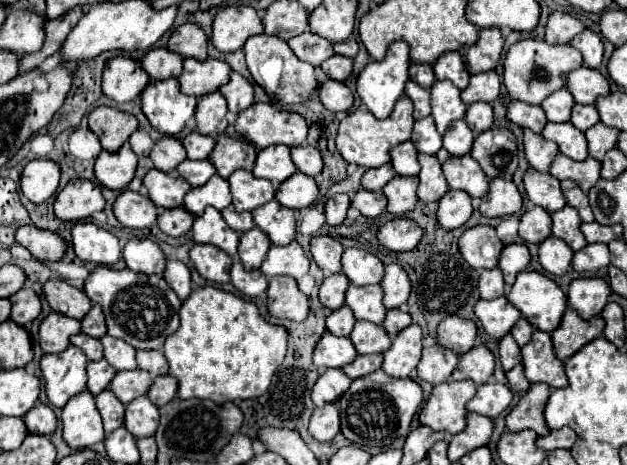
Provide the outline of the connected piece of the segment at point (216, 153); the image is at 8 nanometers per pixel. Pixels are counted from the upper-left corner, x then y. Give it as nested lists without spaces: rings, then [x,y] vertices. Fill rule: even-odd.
[[[221,133],[215,139],[215,147],[213,153],[209,155],[209,161],[215,165],[217,173],[227,179],[235,169],[253,169],[255,165],[255,147],[243,137],[243,141],[239,137],[229,137],[227,133]],[[241,143],[243,143],[243,151],[241,151]]]

